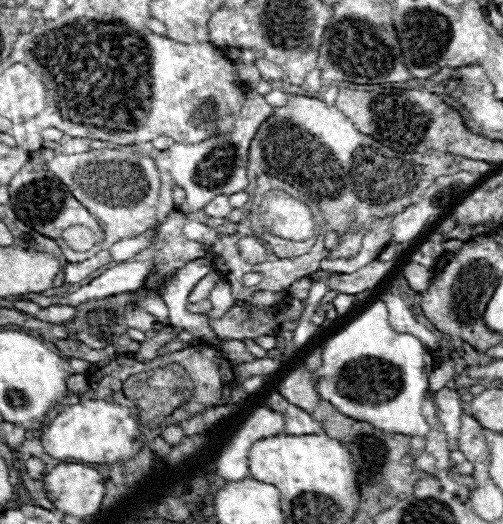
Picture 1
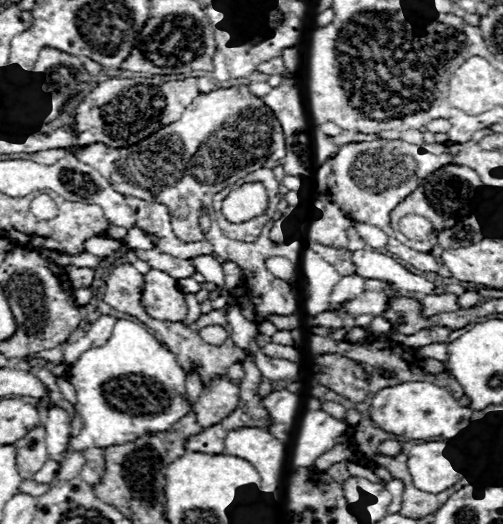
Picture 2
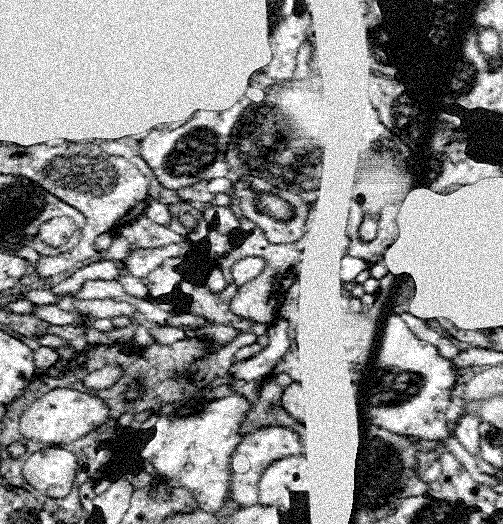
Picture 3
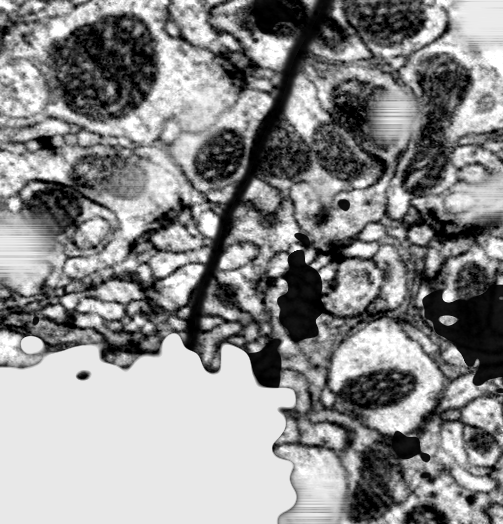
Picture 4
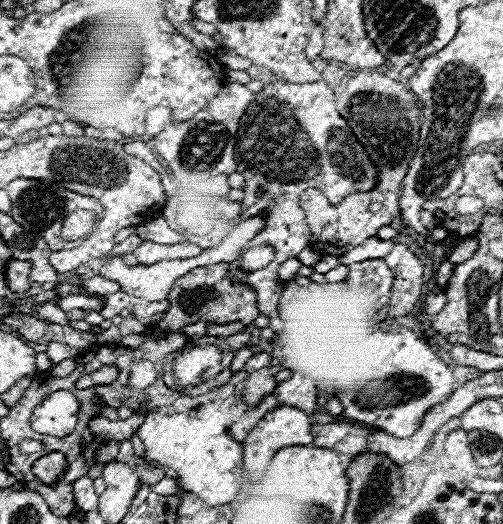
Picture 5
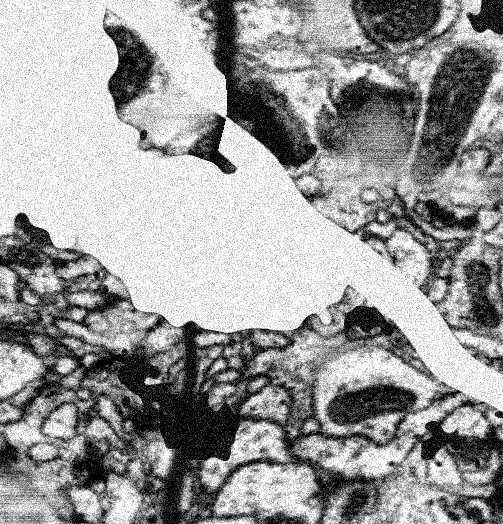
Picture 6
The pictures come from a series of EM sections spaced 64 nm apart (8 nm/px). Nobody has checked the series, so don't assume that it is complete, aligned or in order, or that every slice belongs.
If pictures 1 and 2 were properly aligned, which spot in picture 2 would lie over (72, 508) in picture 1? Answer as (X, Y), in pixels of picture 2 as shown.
(438, 483)

